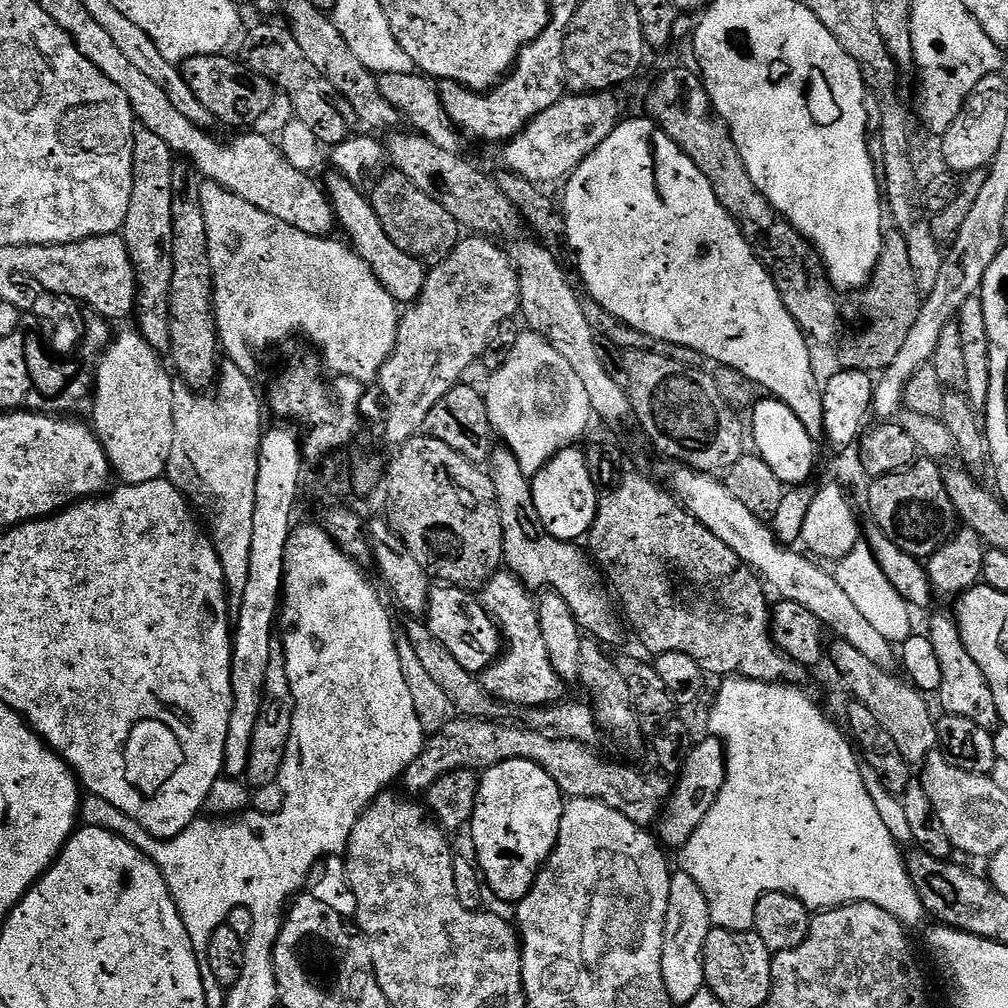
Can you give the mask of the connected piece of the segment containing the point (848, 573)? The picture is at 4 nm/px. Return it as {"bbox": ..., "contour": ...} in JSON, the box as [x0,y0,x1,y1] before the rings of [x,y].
{"bbox":[834,540,913,646],"contour":[[[860,540],[847,557],[837,563],[835,568],[837,570],[834,583],[842,590],[842,594],[853,603],[853,607],[856,607],[857,613],[865,619],[865,623],[877,631],[884,640],[896,646],[904,643],[913,635],[912,620],[908,616],[909,605],[894,590],[892,583],[878,566],[876,556],[869,543]]]}

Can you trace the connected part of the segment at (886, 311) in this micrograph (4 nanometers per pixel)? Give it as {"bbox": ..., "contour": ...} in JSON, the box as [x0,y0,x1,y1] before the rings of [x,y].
{"bbox":[839,230,922,374],"contour":[[[897,230],[885,239],[872,278],[866,285],[867,292],[868,316],[872,319],[872,325],[839,349],[840,367],[853,372],[880,374],[892,365],[894,358],[898,358],[898,350],[902,350],[916,317],[922,311],[922,295],[910,268],[906,240]]]}

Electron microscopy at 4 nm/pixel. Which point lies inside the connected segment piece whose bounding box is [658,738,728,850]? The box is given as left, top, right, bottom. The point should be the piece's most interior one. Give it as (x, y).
(703, 778)

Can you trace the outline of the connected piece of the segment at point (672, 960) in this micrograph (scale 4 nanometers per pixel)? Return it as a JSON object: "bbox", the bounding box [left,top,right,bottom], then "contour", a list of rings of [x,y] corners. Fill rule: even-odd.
{"bbox":[662,874,713,1006],"contour":[[[687,874],[673,875],[662,942],[662,978],[673,1005],[687,1006],[699,992],[705,991],[704,947],[713,930],[712,915],[700,887]]]}

